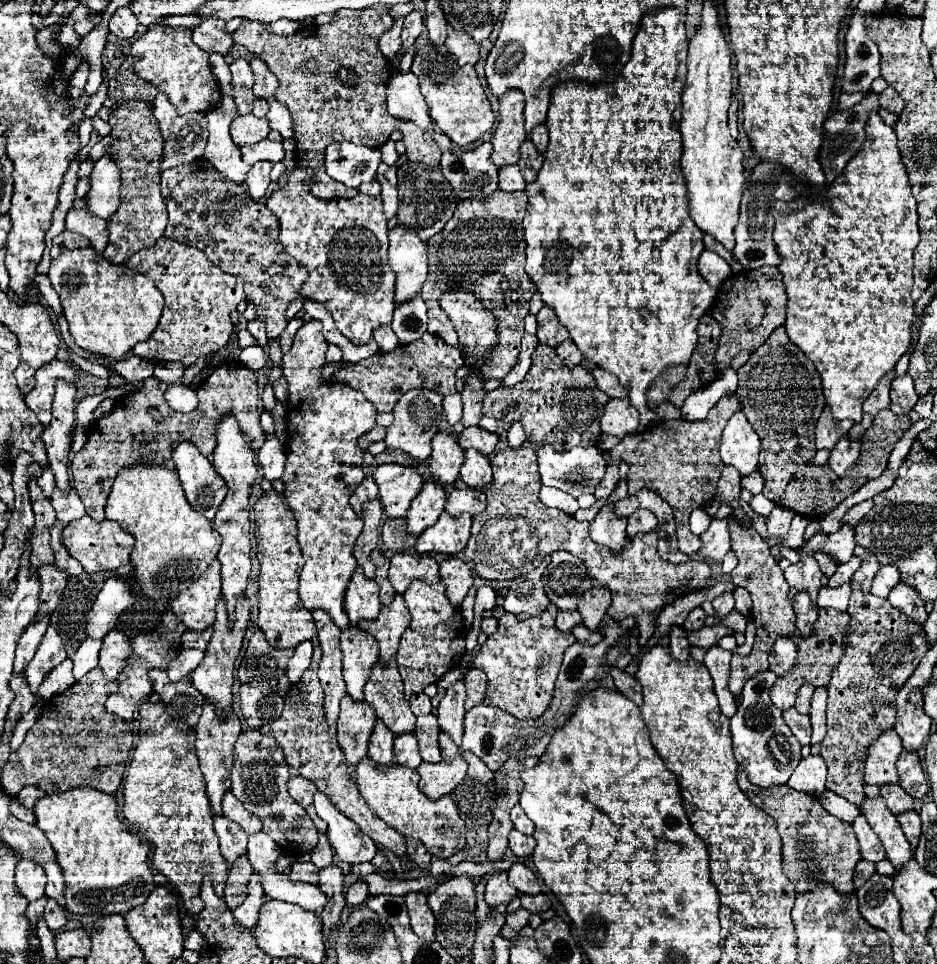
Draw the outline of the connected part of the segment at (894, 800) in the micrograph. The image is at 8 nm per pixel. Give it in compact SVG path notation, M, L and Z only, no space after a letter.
M881 786L881 796L887 802L887 808L897 816L901 812L911 812L913 810L913 798L899 786Z

